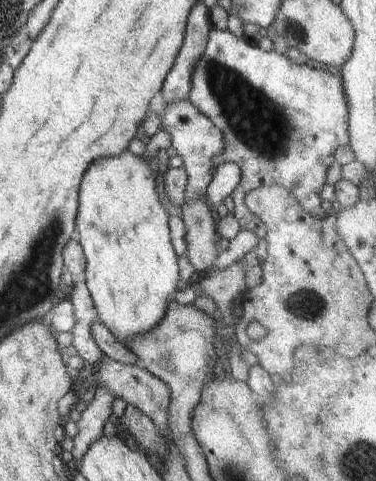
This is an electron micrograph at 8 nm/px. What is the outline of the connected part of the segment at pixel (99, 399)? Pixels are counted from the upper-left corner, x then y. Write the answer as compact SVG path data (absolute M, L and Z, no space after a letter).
M105 387L94 390L93 400L81 408L81 418L76 422L77 434L73 437L72 460L79 463L89 445L103 437L103 427L112 419L112 402L115 395Z

